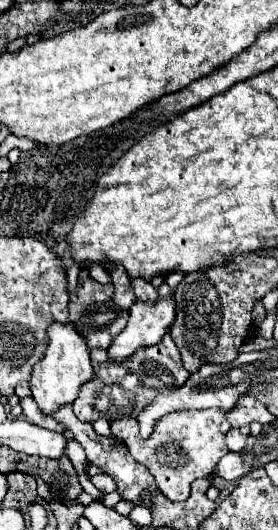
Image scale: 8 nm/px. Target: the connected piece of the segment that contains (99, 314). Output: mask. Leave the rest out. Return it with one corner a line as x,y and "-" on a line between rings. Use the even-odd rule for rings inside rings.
105,301
99,305
91,305
75,323
75,329
85,337
89,349
109,349
117,333
125,329
127,319
127,311
119,309
113,301

